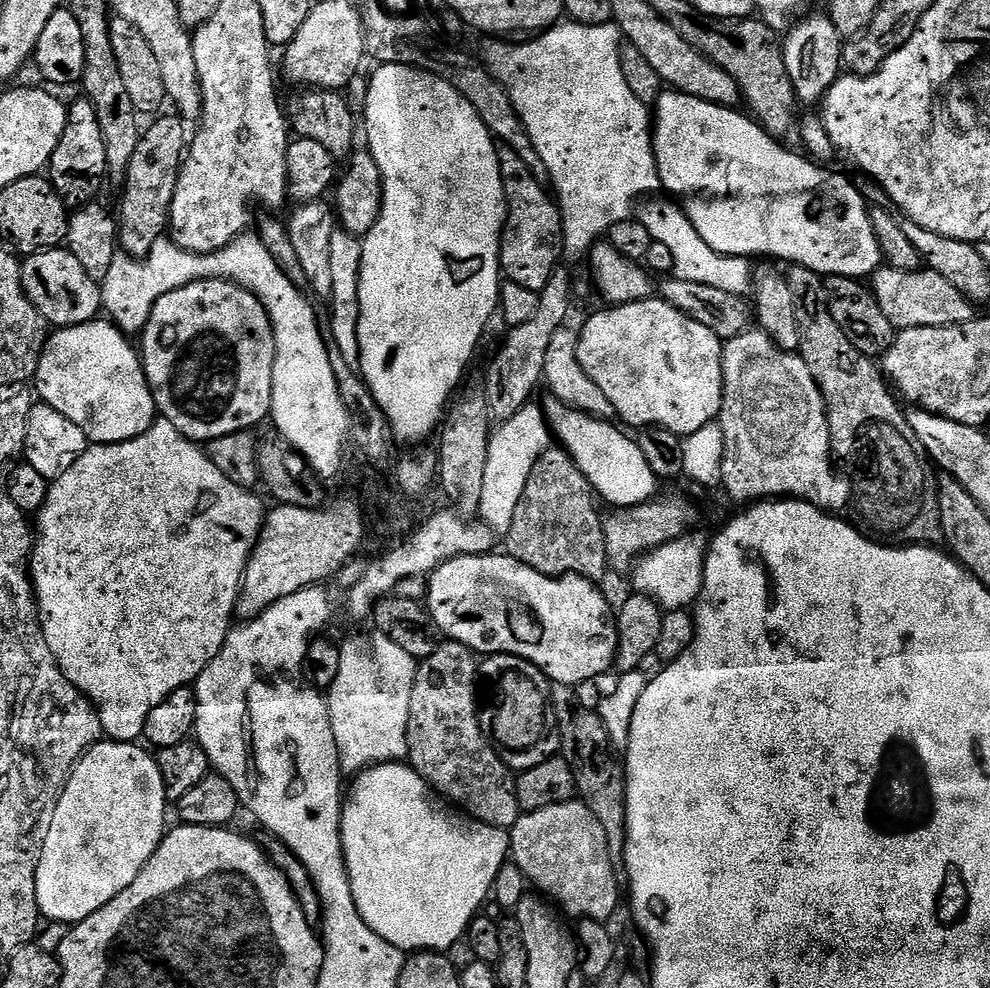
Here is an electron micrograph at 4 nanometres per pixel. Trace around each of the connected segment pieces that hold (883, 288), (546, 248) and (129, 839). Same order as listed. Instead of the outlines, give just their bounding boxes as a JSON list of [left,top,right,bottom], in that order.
[[870,266,974,329],[498,147,564,293],[36,739,166,926]]

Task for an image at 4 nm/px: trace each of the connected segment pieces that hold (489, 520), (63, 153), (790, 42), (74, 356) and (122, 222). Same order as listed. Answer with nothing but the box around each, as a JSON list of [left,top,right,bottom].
[[478,402,550,534],[47,98,106,206],[782,14,842,105],[34,318,157,444],[118,115,186,258]]

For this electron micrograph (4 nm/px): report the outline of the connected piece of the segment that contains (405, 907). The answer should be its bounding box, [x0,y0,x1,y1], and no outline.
[341,762,510,954]

